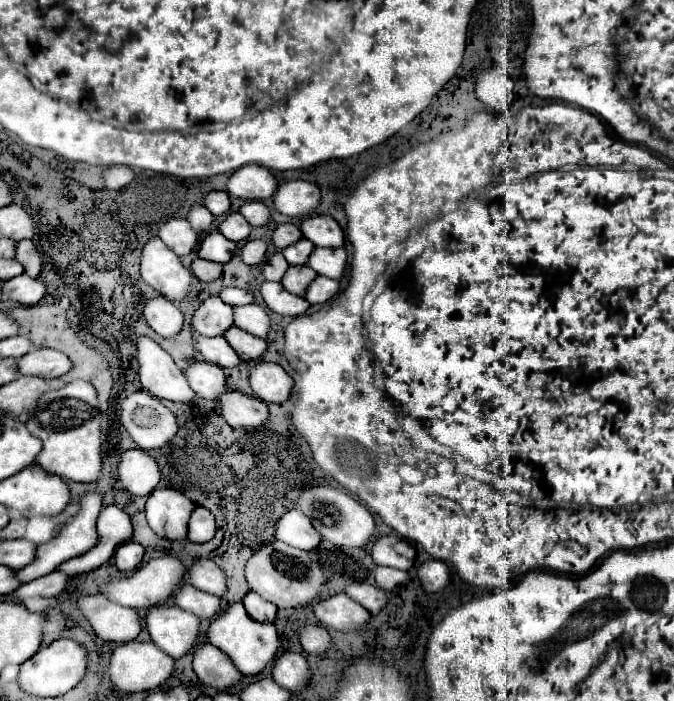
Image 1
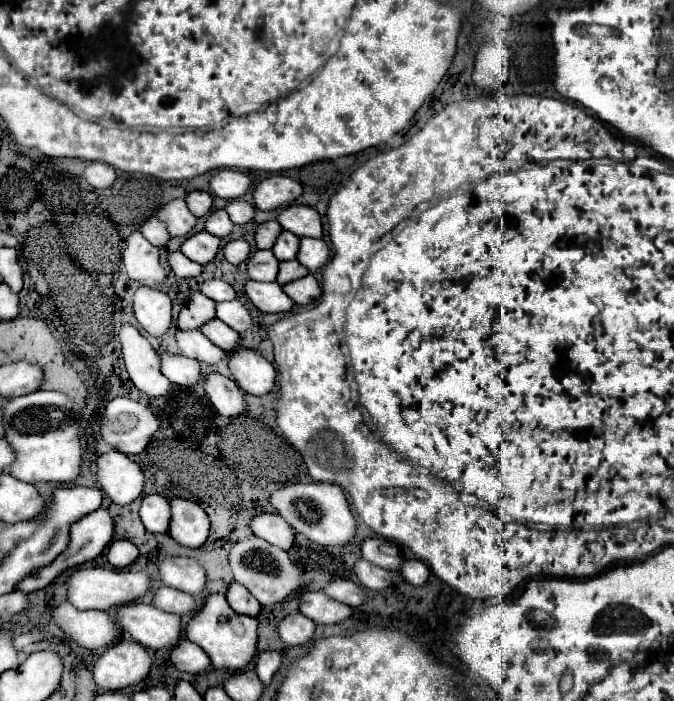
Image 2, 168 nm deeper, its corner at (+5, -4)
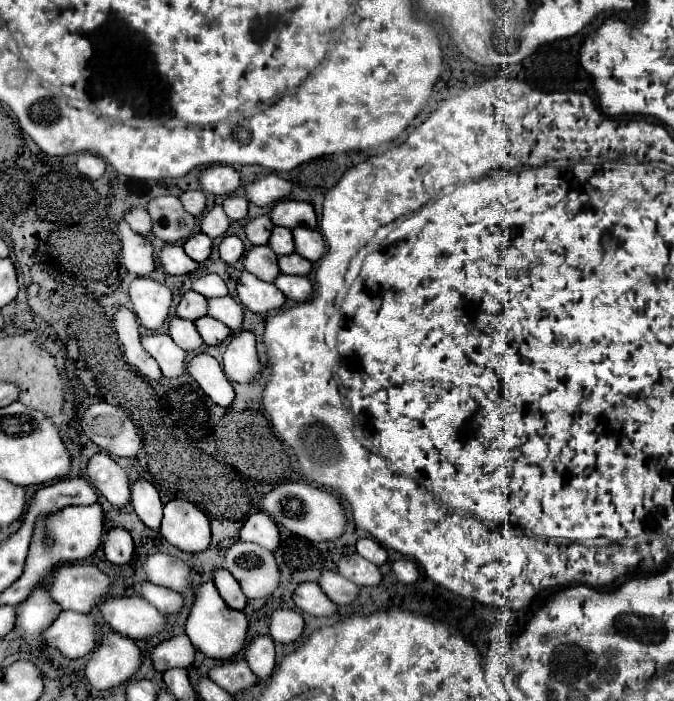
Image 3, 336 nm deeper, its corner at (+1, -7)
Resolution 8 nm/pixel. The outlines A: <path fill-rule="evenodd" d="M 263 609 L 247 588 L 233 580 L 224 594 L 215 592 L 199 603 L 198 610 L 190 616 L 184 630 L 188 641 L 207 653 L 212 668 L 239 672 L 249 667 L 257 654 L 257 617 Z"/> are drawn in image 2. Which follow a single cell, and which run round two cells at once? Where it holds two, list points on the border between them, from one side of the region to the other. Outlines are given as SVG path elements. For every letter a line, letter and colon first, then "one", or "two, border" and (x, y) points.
A: two, border (224, 593), (226, 602), (236, 612), (248, 614), (256, 618)

